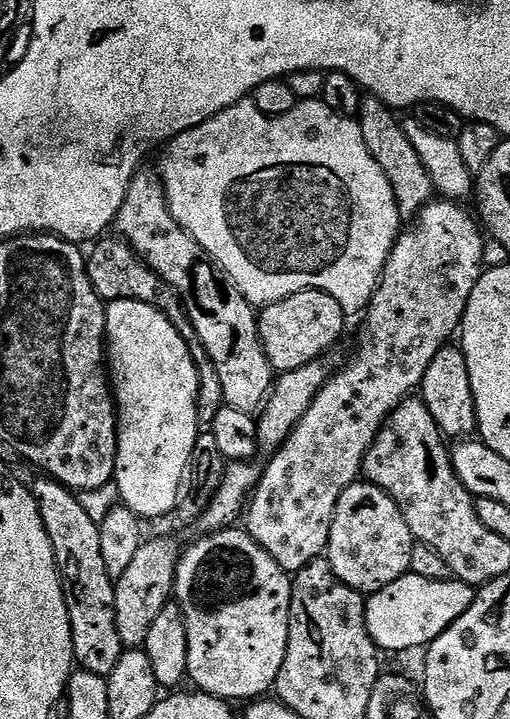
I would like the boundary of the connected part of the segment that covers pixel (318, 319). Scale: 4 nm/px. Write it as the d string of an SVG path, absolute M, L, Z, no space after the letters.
M307 288L305 292L282 298L267 305L259 313L260 341L277 373L298 370L307 364L315 364L323 352L328 352L340 340L344 332L344 307L330 294L317 288Z

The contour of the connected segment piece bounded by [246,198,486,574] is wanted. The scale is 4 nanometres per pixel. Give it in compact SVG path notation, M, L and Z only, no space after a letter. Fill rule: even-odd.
M433 199L431 204L419 209L418 215L415 217L415 220L417 219L416 225L409 232L407 229L401 231L400 235L397 236L396 244L392 248L390 258L384 267L384 273L380 275L380 283L377 284L376 292L372 295L372 300L366 309L368 321L365 322L364 333L360 336L360 353L337 376L335 373L329 379L321 392L314 398L310 410L306 410L302 422L298 422L298 426L294 426L294 430L283 448L273 455L276 457L268 465L263 465L260 483L256 485L256 490L252 493L250 503L246 508L246 521L248 520L246 530L276 559L278 566L282 566L284 571L289 574L301 572L310 561L321 559L325 555L330 538L330 526L334 522L334 510L338 506L338 498L342 498L345 490L361 479L364 456L378 438L380 429L387 424L388 417L391 416L393 410L419 389L422 378L426 378L426 369L430 366L430 362L434 362L434 354L438 354L438 350L442 350L451 341L448 340L451 336L453 339L457 335L460 325L464 323L464 311L470 302L470 294L474 294L474 286L478 286L478 278L486 271L484 267L485 233L478 223L477 217L473 213L472 217L464 207L463 203L454 200Z

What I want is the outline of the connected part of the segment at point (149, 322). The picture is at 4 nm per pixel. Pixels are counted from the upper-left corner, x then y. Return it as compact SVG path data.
M113 300L104 317L106 367L116 401L116 474L114 488L120 491L123 507L145 521L176 512L178 488L182 474L194 454L194 442L202 429L198 422L198 386L200 375L194 358L182 342L182 334L174 330L170 318L154 306L137 300Z

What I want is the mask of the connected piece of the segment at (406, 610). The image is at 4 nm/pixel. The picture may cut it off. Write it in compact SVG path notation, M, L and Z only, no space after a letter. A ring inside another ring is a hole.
M408 573L365 601L367 630L381 653L423 649L437 640L474 602L477 589L458 579L430 580Z

